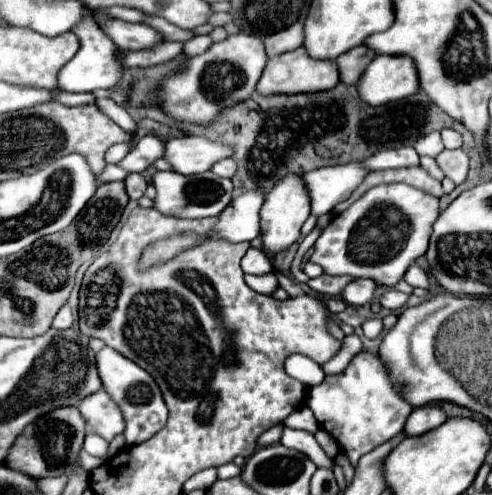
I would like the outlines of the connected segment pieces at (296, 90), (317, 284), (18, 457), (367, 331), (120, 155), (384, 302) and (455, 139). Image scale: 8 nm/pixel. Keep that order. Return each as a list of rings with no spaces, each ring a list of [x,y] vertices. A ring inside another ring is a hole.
[[[297,48],[281,56],[275,56],[267,62],[261,80],[257,82],[257,90],[259,94],[305,94],[305,92],[331,90],[337,82],[339,82],[339,72],[333,62],[307,58],[305,48]]]
[[[321,274],[317,278],[311,278],[307,282],[307,286],[313,290],[313,292],[319,292],[323,296],[339,296],[339,292],[345,288],[347,282],[351,282],[353,278],[349,276],[327,276],[327,274]]]
[[[63,406],[35,420],[35,426],[27,426],[9,450],[5,464],[13,470],[31,474],[33,478],[53,478],[65,474],[67,466],[73,464],[81,452],[87,424],[75,406]]]
[[[369,318],[369,320],[363,322],[361,328],[363,328],[363,334],[367,338],[377,338],[379,332],[383,330],[383,322],[381,322],[381,318]]]
[[[115,144],[115,146],[111,146],[111,148],[107,150],[105,162],[107,162],[107,164],[117,164],[119,160],[123,160],[123,158],[127,156],[127,152],[129,152],[129,144]]]
[[[387,290],[387,292],[379,298],[379,302],[381,302],[381,306],[383,306],[383,308],[397,310],[397,308],[405,306],[405,302],[407,302],[407,294],[397,292],[397,290]]]
[[[447,128],[447,130],[441,132],[441,136],[443,136],[445,148],[459,148],[459,146],[461,146],[461,134],[459,134],[457,130]]]

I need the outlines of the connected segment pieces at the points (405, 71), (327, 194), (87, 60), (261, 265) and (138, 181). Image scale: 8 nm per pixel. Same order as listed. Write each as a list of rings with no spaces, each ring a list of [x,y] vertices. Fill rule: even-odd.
[[[375,56],[357,82],[359,98],[371,106],[407,98],[417,86],[417,70],[409,56]]]
[[[361,162],[327,166],[303,174],[301,180],[311,202],[311,214],[313,216],[329,214],[339,202],[351,196],[351,192],[361,184],[365,174],[367,170],[361,166]]]
[[[86,14],[75,26],[73,30],[81,42],[79,52],[63,66],[59,72],[59,84],[57,88],[65,92],[93,92],[97,88],[113,88],[121,80],[121,64],[119,64],[119,50],[113,44],[111,38],[107,38],[99,26],[97,26],[92,17]]]
[[[257,248],[247,250],[247,254],[241,260],[241,268],[245,274],[257,274],[257,276],[273,272],[271,260],[265,256],[263,250],[257,250]]]
[[[129,174],[125,178],[125,190],[131,200],[139,200],[145,192],[145,186],[147,186],[147,180],[141,174]]]

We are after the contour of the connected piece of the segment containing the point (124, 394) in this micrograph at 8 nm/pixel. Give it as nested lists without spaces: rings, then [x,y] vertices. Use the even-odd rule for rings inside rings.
[[[107,346],[95,354],[95,366],[99,370],[103,390],[107,390],[107,394],[111,394],[113,402],[123,412],[123,418],[127,424],[123,436],[125,436],[127,446],[135,446],[139,442],[145,442],[147,438],[151,438],[155,432],[159,432],[165,426],[167,406],[161,398],[161,390],[143,368],[139,368],[135,362],[127,360],[125,356],[121,356],[119,352],[115,352],[113,348],[107,348]]]

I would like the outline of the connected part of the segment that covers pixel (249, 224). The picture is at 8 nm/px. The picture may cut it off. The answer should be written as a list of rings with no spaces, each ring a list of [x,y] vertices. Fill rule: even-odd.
[[[245,192],[219,214],[219,222],[211,236],[229,242],[251,242],[259,236],[259,210],[263,204],[261,192]]]

